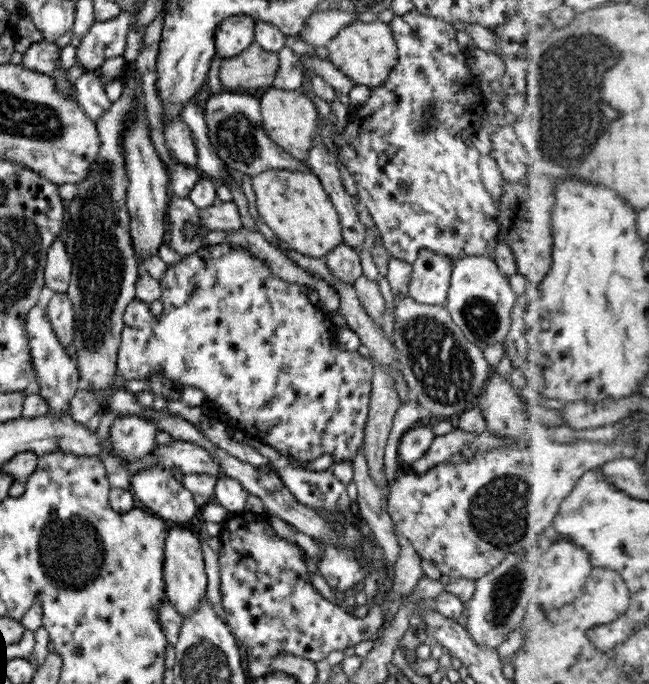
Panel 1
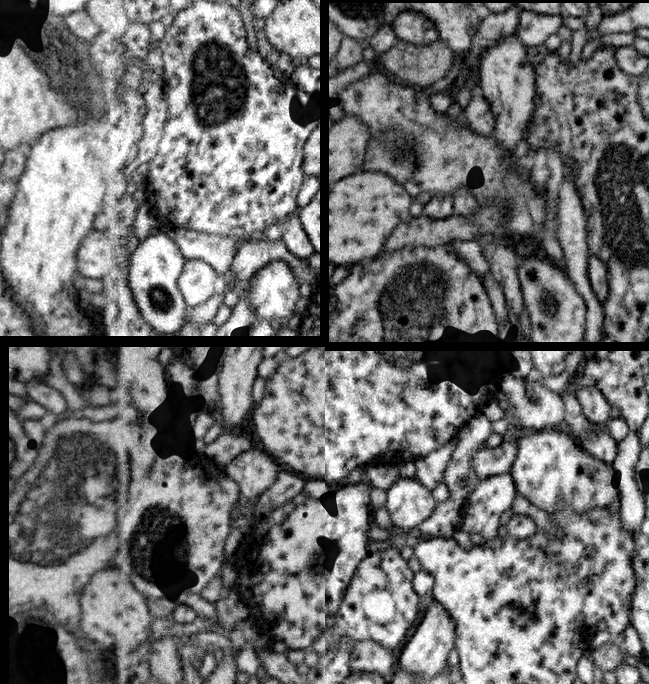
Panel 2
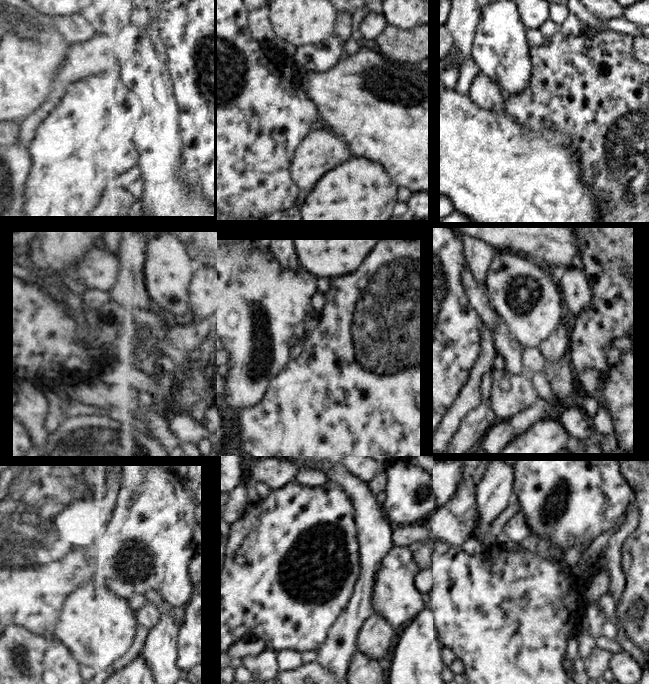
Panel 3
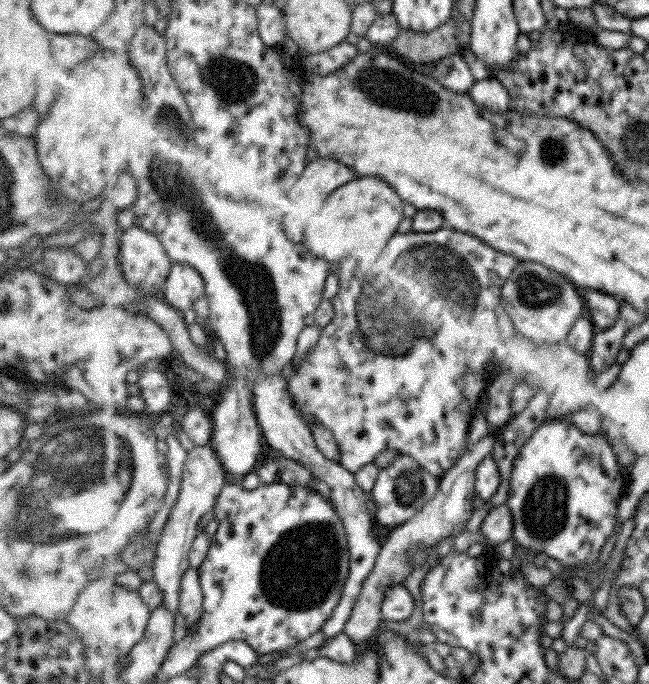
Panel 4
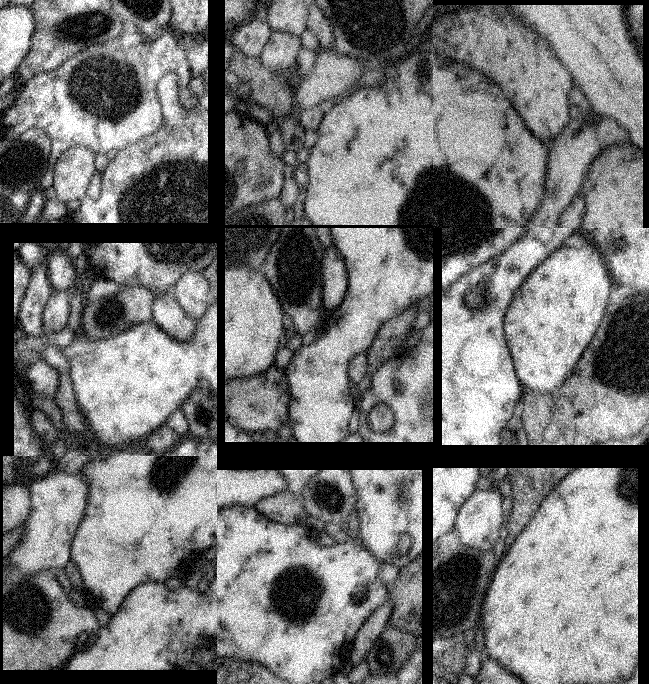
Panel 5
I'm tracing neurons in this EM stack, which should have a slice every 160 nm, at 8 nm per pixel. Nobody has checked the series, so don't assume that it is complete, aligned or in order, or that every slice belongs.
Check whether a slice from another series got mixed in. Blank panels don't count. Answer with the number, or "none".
5

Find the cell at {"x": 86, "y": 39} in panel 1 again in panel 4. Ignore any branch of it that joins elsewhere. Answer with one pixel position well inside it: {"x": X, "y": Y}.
{"x": 531, "y": 18}

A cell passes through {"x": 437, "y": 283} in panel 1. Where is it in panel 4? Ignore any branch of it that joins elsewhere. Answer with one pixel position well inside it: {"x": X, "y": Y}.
{"x": 183, "y": 287}

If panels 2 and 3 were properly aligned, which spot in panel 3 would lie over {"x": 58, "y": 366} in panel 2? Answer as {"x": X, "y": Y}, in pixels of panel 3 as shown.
{"x": 62, "y": 366}

